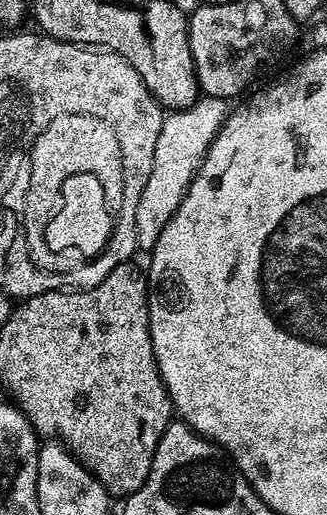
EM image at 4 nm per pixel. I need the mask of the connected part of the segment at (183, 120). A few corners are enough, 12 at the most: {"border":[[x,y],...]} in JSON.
{"border":[[201,96],[165,116],[134,215],[151,251],[230,105]]}

